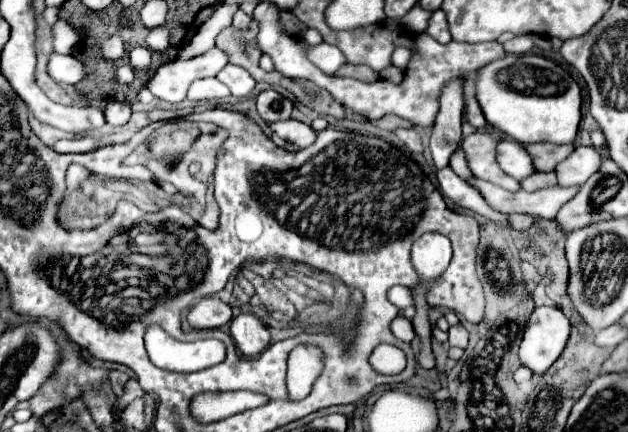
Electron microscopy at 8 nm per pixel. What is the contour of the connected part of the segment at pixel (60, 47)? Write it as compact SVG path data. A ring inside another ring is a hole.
M56 21L52 33L54 33L54 51L62 55L70 55L74 45L78 43L78 35L72 29L72 25L66 21Z

